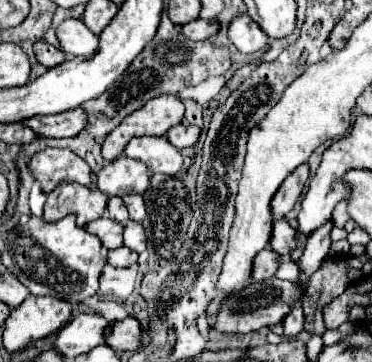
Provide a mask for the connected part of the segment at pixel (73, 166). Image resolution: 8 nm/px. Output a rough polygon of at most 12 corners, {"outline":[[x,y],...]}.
{"outline":[[69,148],[37,152],[29,170],[43,192],[63,182],[93,188],[93,172]]}

